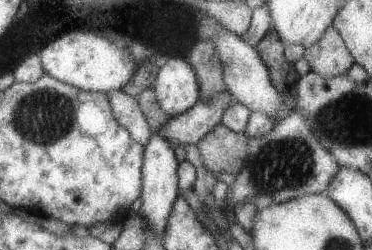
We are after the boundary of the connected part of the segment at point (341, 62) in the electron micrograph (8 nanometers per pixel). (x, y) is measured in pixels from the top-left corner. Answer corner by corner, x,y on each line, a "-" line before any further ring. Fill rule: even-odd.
333,26
328,27
314,45
305,48
303,57
310,65
310,70
324,78
344,75
355,63

